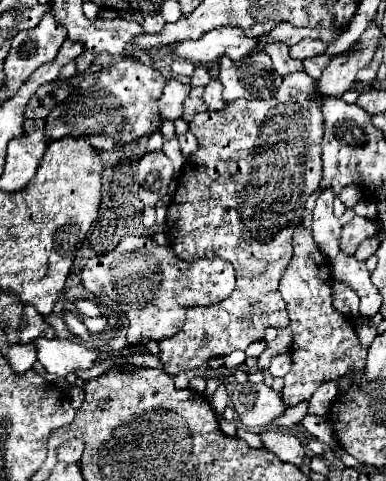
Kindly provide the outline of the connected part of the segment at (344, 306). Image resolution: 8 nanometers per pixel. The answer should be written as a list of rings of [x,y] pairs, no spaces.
[[[333,282],[331,284],[331,298],[333,298],[333,308],[345,316],[357,316],[359,312],[359,296],[353,292],[353,288],[345,286],[343,282]]]

